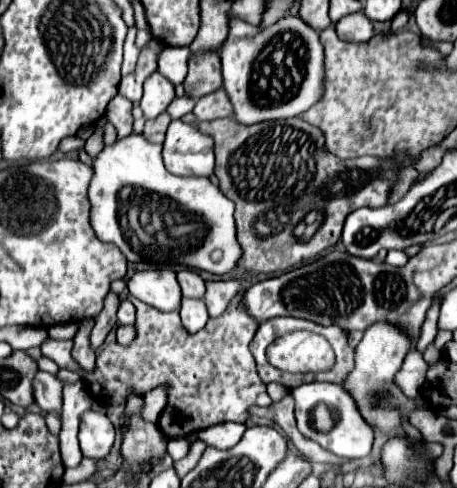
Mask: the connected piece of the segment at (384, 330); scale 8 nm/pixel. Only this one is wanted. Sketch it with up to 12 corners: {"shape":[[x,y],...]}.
{"shape":[[373,323],[343,383],[373,427],[393,435],[427,401],[393,377],[411,339]]}

